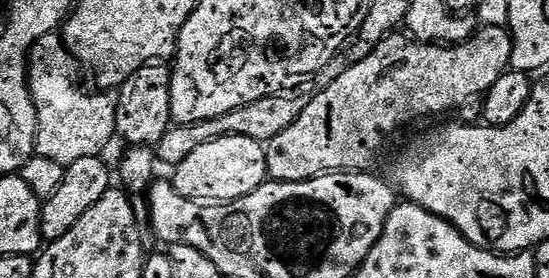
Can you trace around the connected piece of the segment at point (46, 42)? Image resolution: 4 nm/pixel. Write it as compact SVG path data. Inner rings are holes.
M57 33L40 37L29 50L29 90L37 108L36 156L70 165L75 159L101 157L117 132L116 96L105 91L89 94L77 82L79 62Z

